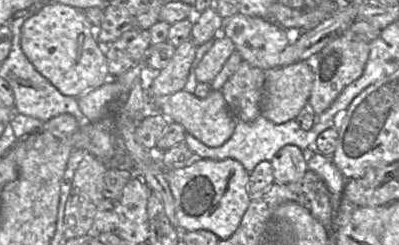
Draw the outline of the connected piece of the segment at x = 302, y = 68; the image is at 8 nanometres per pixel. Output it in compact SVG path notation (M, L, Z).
M299 61L265 72L261 115L275 124L295 119L311 95L314 82L311 61Z

